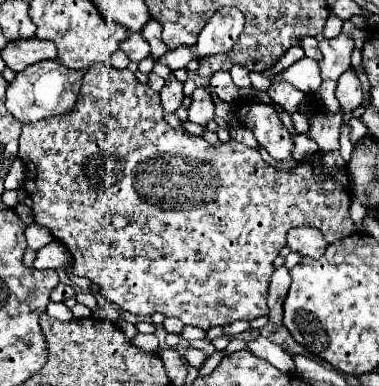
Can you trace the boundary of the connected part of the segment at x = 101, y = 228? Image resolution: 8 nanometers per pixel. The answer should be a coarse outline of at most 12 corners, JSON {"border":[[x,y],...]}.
{"border":[[129,69],[23,125],[35,223],[139,317],[269,315],[291,227],[355,233],[339,151],[283,171]]}

